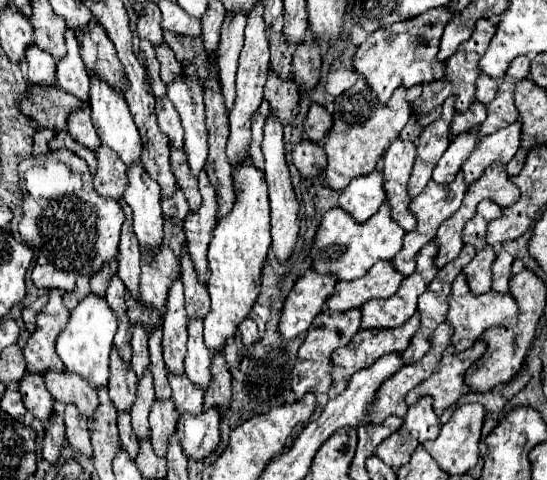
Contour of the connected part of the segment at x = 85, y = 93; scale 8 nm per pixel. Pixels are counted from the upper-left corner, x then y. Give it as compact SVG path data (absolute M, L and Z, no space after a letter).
M67 30L67 56L57 62L57 82L61 88L81 100L89 98L89 74L79 56L79 40Z

